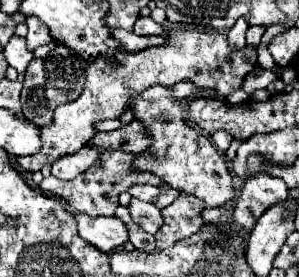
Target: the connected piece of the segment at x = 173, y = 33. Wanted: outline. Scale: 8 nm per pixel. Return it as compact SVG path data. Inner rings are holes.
M170 30L168 42L164 46L146 48L142 52L124 52L118 64L108 64L104 58L96 58L86 68L86 86L78 100L56 108L54 122L42 132L42 148L34 156L18 158L18 164L28 170L36 172L46 164L52 164L64 154L78 152L94 134L96 122L108 118L120 118L124 110L130 108L132 98L146 88L160 84L160 86L174 86L178 82L192 82L198 88L216 90L222 96L230 96L238 90L244 78L254 70L257 61L257 48L246 46L244 50L230 50L228 40L224 34L218 32L200 32L200 30Z

